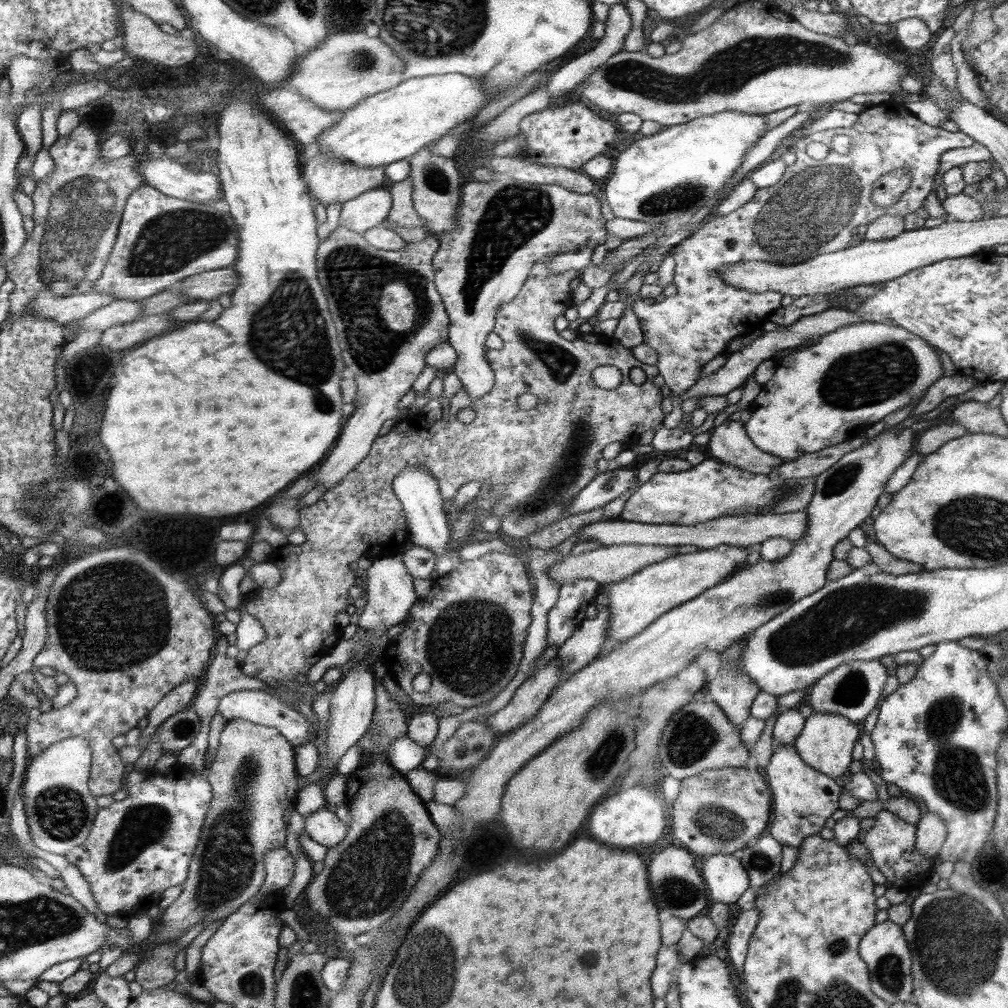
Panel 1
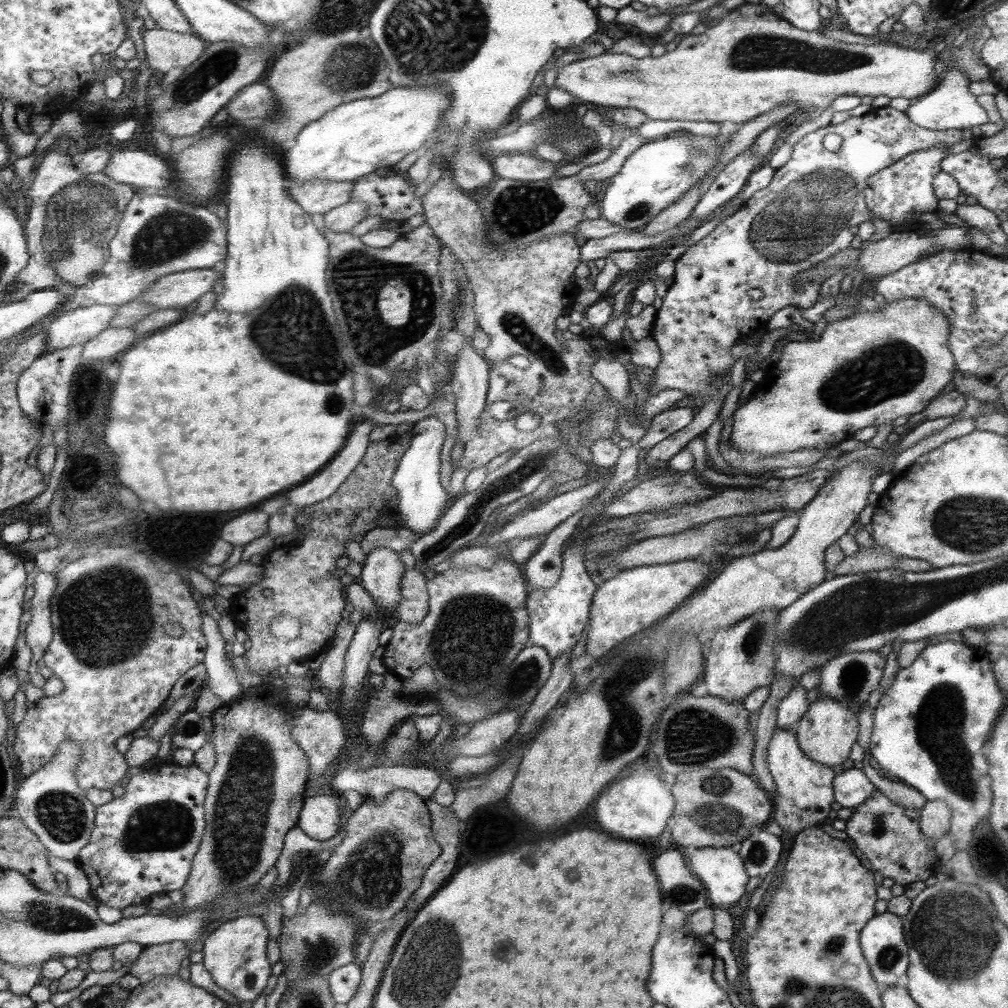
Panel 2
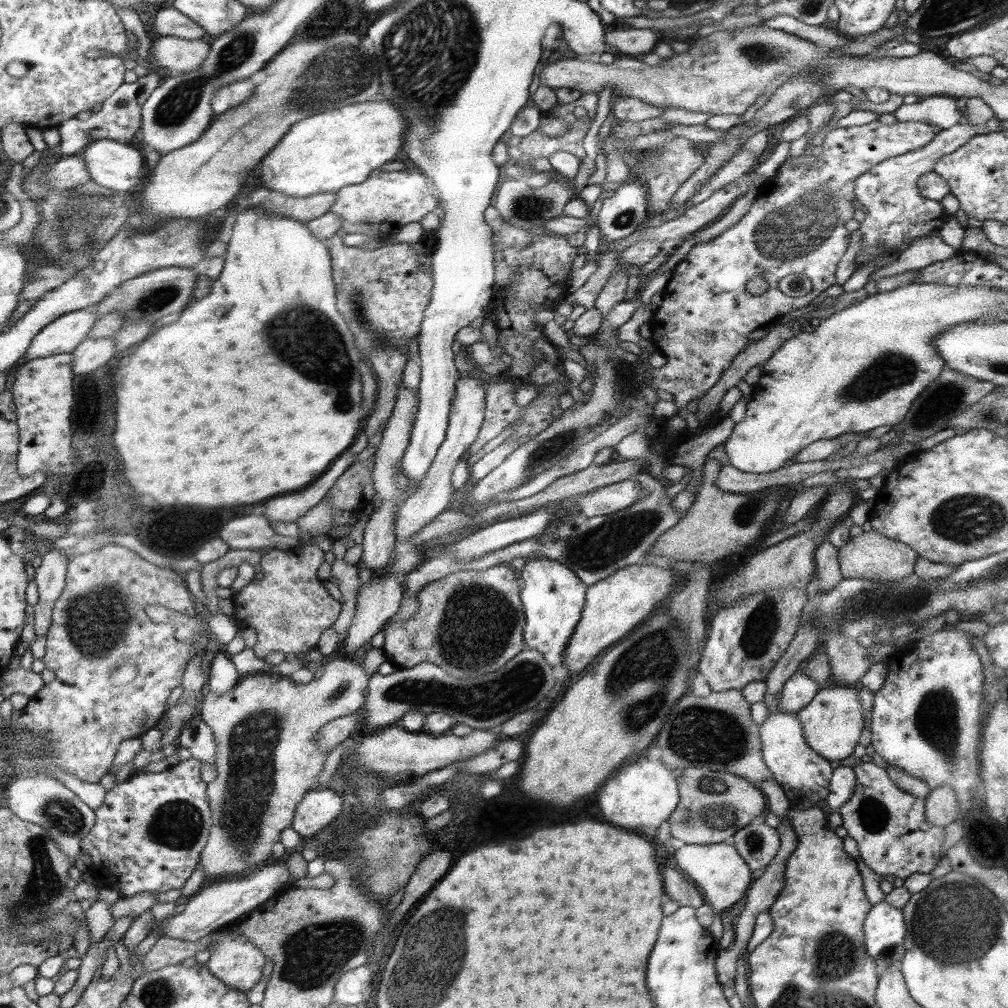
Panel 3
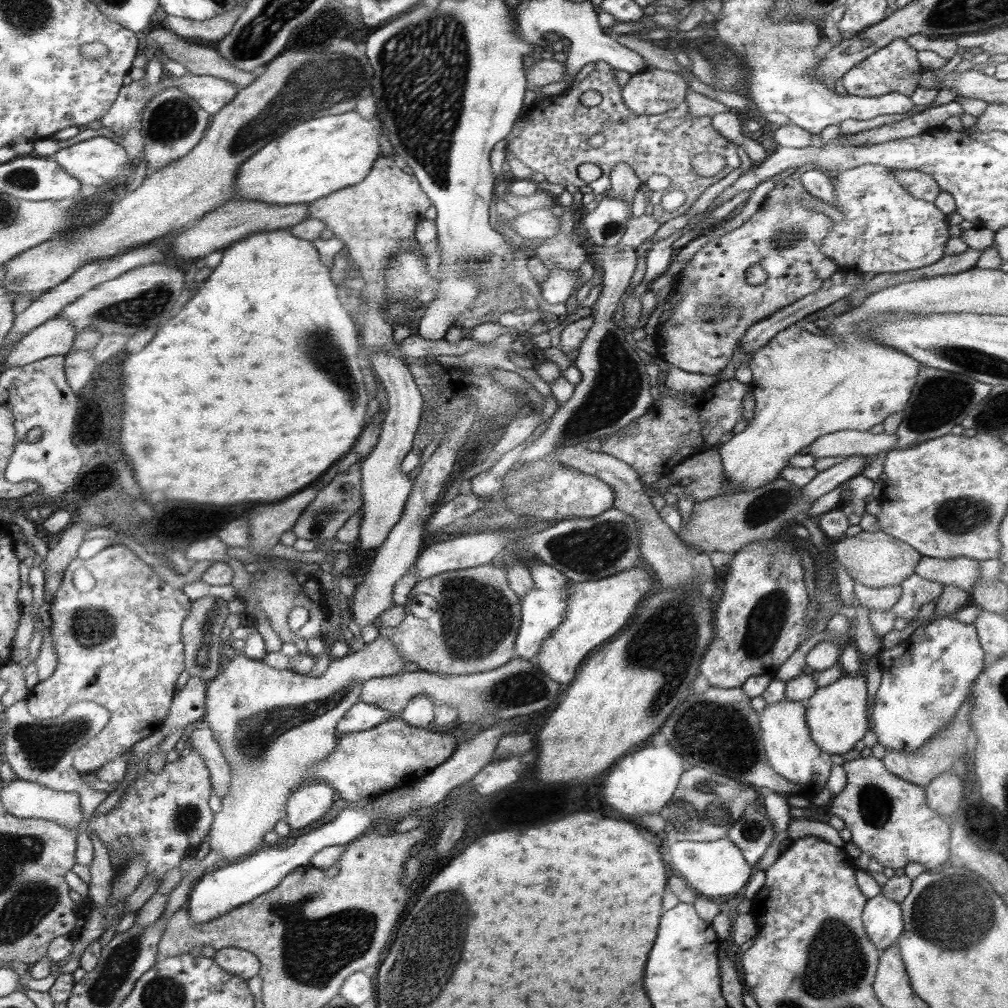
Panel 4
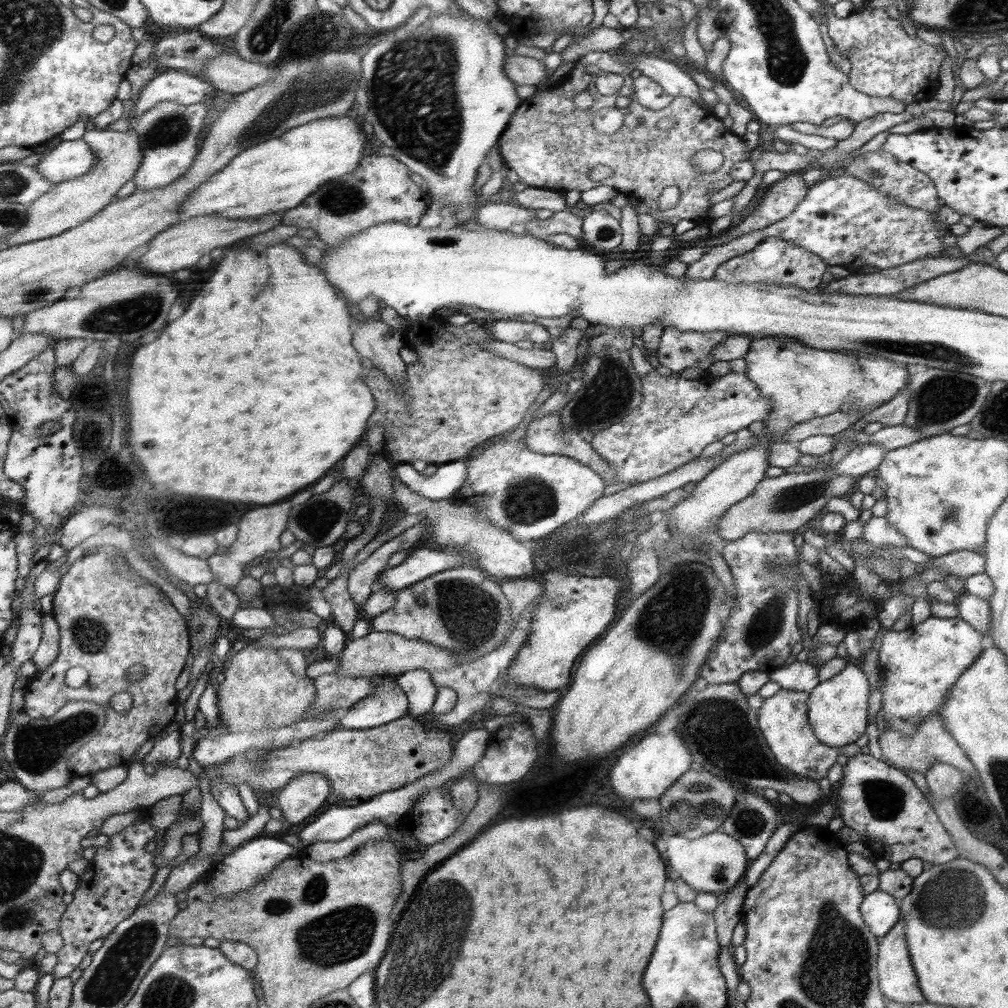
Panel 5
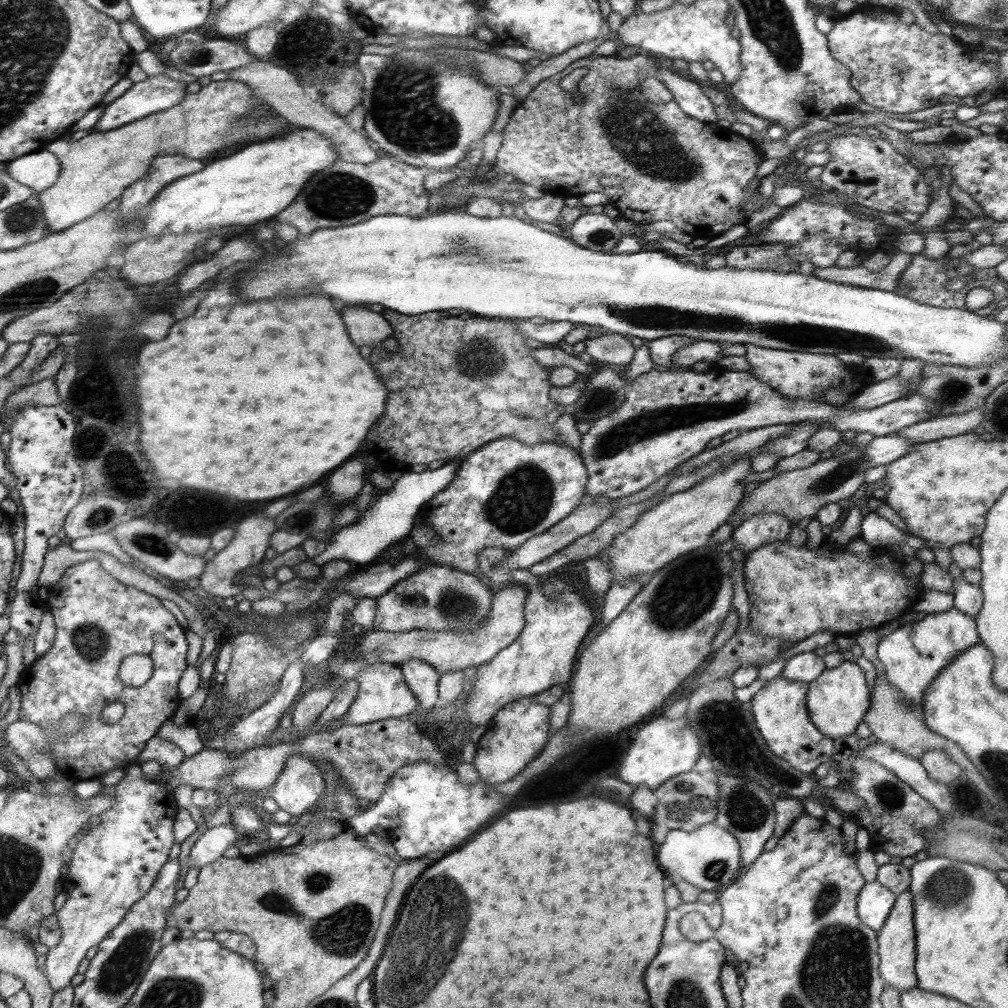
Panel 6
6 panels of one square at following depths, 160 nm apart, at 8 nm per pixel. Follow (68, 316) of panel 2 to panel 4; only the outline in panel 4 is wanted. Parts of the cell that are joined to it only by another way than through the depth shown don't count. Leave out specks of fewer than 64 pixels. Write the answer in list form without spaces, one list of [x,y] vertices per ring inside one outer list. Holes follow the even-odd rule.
[[[52,317],[17,341],[2,369],[30,364],[47,356],[66,355],[74,337],[74,327],[66,319]]]

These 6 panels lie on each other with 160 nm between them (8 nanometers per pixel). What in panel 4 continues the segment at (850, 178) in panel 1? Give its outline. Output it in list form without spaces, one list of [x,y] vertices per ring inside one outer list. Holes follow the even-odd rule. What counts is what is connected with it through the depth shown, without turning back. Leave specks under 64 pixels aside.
[[[792,200],[790,204],[770,202],[767,207],[760,207],[739,228],[722,234],[718,239],[710,240],[693,255],[691,263],[688,263],[676,278],[674,289],[681,292],[681,301],[672,316],[659,326],[660,330],[654,338],[656,355],[669,365],[686,372],[710,376],[719,374],[733,357],[740,339],[756,321],[796,302],[804,295],[816,292],[825,280],[839,270],[839,266],[821,251],[822,241],[831,231],[832,223],[830,217],[802,206],[798,200]],[[753,264],[764,268],[768,275],[768,279],[757,286],[746,283],[746,269]],[[709,302],[723,304],[723,313],[707,319],[703,315],[703,308]]]

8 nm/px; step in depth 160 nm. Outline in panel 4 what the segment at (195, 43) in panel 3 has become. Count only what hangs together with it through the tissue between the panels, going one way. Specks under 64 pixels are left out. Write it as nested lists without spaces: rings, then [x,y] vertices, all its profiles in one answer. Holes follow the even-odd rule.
[[[156,29],[146,35],[156,43],[166,57],[171,61],[180,63],[190,74],[197,76],[214,76],[228,80],[236,86],[236,90],[247,88],[258,76],[266,72],[266,65],[256,68],[253,72],[240,71],[228,63],[218,50],[188,44],[181,36],[168,29]]]

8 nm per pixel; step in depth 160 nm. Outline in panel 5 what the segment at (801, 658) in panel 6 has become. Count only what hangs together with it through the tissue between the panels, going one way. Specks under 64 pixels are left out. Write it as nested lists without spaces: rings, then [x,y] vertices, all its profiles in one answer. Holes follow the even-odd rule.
[[[790,660],[783,667],[779,667],[770,673],[769,680],[777,682],[781,688],[786,690],[810,693],[819,683],[818,672],[819,667],[811,660],[805,662]]]

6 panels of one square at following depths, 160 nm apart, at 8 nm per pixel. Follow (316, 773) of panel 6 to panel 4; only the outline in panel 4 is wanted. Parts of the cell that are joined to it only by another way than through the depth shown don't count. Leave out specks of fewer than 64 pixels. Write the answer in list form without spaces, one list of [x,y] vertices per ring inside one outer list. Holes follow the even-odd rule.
[[[319,780],[301,785],[287,800],[286,822],[290,828],[306,828],[320,820],[334,802],[334,789]]]

